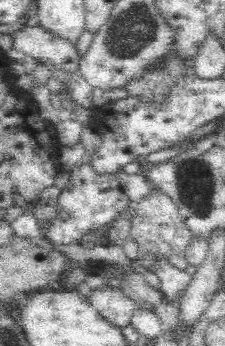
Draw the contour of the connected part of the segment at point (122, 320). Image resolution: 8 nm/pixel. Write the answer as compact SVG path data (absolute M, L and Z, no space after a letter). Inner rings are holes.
M100 286L93 290L88 303L101 318L119 329L130 326L131 318L137 309L134 301L121 289L108 286Z

